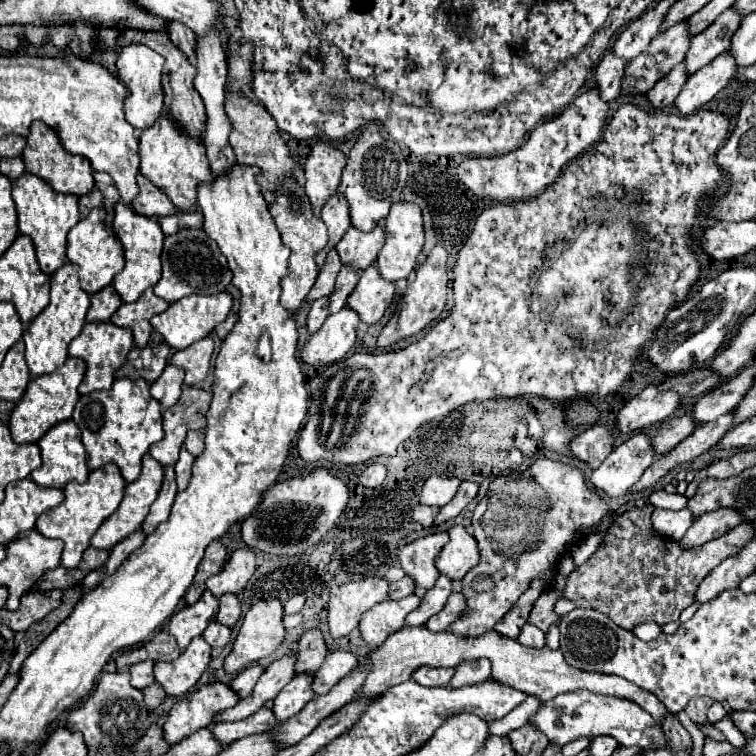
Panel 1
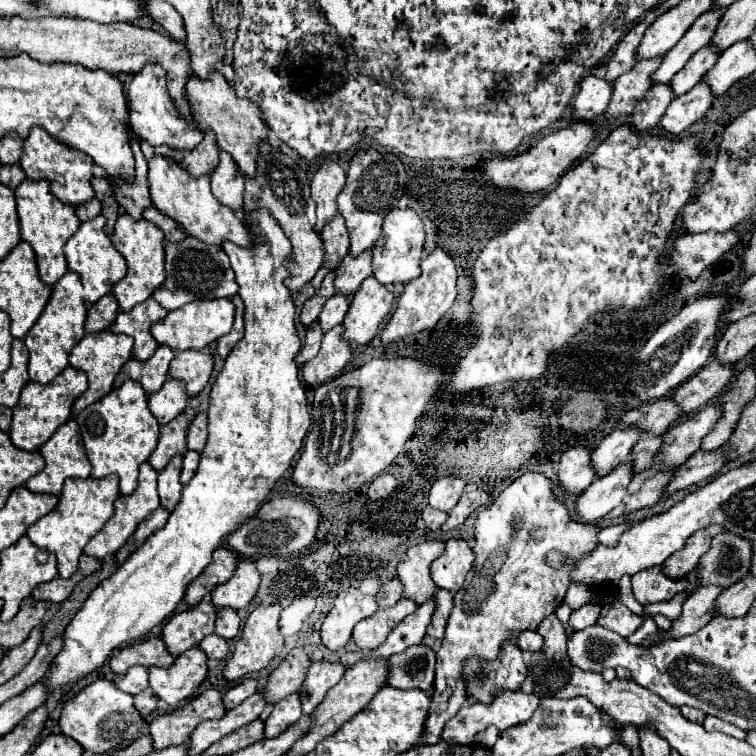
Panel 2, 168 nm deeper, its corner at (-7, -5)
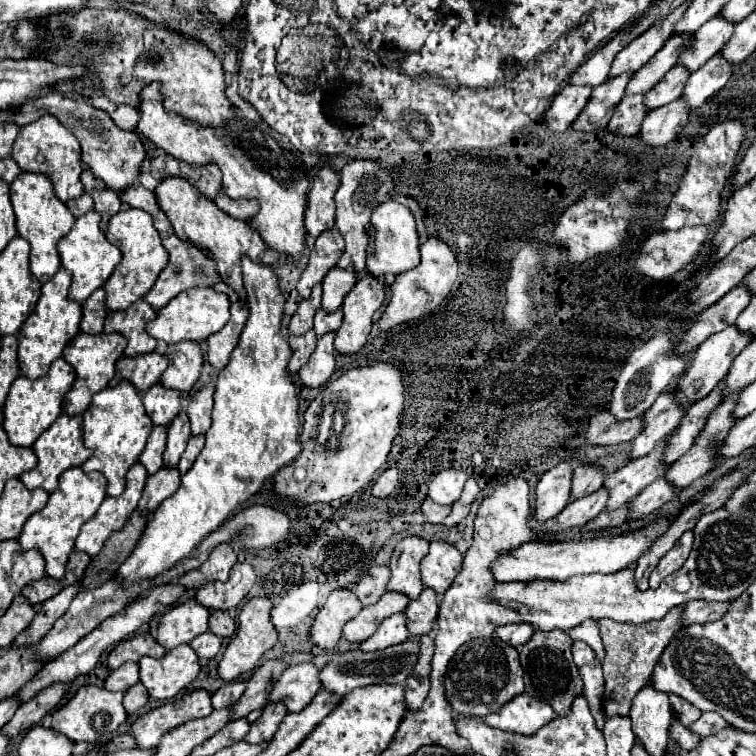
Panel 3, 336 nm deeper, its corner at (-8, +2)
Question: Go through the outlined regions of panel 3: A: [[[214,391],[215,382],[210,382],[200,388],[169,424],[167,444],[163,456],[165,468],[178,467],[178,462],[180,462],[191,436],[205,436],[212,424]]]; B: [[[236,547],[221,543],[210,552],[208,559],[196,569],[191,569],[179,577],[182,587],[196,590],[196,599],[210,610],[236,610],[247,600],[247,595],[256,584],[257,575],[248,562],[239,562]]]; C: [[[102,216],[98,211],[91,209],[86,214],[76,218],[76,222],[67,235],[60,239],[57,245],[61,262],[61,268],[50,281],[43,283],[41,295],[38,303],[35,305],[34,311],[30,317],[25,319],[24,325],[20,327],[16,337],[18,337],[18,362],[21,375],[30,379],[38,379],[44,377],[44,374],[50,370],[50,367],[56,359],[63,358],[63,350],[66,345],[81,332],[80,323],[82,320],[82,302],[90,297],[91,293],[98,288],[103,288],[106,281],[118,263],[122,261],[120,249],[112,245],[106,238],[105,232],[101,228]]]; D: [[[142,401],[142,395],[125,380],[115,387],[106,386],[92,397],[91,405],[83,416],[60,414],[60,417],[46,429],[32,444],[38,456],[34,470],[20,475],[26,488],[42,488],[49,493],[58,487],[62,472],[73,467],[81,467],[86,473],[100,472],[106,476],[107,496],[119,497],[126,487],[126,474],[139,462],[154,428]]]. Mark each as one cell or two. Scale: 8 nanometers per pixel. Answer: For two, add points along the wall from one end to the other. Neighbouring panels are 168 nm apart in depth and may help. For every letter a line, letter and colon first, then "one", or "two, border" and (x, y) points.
A: two, border (184, 408), (188, 422), (191, 435)
B: two, border (238, 561), (229, 570), (226, 580), (206, 582), (196, 590)
C: two, border (61, 268), (65, 268), (70, 273), (71, 280), (68, 294), (80, 304)
D: two, border (82, 417), (80, 424), (82, 441), (89, 450), (90, 456), (81, 465), (81, 468)

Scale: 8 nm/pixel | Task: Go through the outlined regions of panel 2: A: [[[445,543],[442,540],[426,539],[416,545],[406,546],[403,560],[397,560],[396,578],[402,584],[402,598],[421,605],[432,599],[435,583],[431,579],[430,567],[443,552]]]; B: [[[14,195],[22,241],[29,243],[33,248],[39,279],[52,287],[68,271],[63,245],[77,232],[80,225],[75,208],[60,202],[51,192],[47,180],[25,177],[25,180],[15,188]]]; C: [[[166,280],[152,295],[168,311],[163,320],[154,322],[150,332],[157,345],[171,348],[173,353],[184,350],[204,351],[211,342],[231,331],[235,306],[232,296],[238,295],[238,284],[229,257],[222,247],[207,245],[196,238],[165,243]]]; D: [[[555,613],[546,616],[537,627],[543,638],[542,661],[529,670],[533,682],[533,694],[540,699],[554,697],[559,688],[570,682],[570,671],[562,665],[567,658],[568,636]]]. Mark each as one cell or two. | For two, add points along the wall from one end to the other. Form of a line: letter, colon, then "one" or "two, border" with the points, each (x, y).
A: one
B: one
C: two, border (230, 299), (228, 297), (197, 299), (189, 301), (177, 309), (168, 311)
D: one

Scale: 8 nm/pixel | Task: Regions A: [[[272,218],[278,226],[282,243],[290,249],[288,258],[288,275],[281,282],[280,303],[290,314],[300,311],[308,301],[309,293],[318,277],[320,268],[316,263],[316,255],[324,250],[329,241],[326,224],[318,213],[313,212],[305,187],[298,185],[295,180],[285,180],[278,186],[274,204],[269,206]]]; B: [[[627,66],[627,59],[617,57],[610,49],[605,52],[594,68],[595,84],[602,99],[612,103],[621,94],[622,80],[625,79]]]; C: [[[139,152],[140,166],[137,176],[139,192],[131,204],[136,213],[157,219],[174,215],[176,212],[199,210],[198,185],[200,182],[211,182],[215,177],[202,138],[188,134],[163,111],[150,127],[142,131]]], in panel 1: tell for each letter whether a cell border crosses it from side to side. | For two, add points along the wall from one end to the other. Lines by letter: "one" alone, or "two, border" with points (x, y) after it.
A: one
B: one
C: two, border (139, 174), (143, 174), (156, 184), (178, 211)

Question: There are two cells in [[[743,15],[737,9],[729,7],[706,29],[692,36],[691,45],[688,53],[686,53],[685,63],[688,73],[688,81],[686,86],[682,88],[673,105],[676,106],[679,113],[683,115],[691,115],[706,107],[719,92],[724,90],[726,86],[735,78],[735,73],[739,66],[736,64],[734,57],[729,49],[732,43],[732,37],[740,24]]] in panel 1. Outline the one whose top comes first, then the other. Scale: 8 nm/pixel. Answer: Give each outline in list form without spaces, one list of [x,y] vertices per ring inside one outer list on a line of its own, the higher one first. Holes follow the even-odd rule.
[[[734,6],[729,7],[718,15],[712,25],[692,36],[690,49],[685,57],[688,76],[730,49],[732,37],[740,27],[742,19],[743,15]]]
[[[723,51],[711,63],[688,77],[686,86],[682,88],[673,105],[683,115],[691,115],[706,107],[733,81],[737,68],[739,66],[730,51]]]

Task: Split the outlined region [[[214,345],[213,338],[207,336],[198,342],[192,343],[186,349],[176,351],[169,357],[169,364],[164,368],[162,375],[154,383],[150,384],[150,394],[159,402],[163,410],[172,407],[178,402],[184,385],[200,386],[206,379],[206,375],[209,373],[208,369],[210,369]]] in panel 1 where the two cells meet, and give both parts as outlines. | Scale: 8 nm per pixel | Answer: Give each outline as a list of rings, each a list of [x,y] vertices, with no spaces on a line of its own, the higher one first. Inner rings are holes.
[[[207,336],[192,343],[186,349],[176,351],[169,357],[169,364],[177,365],[177,367],[182,367],[185,370],[184,385],[200,386],[206,379],[214,345],[213,338]]]
[[[168,364],[164,372],[150,384],[150,394],[159,402],[163,410],[175,405],[184,386],[185,370],[177,365]]]

